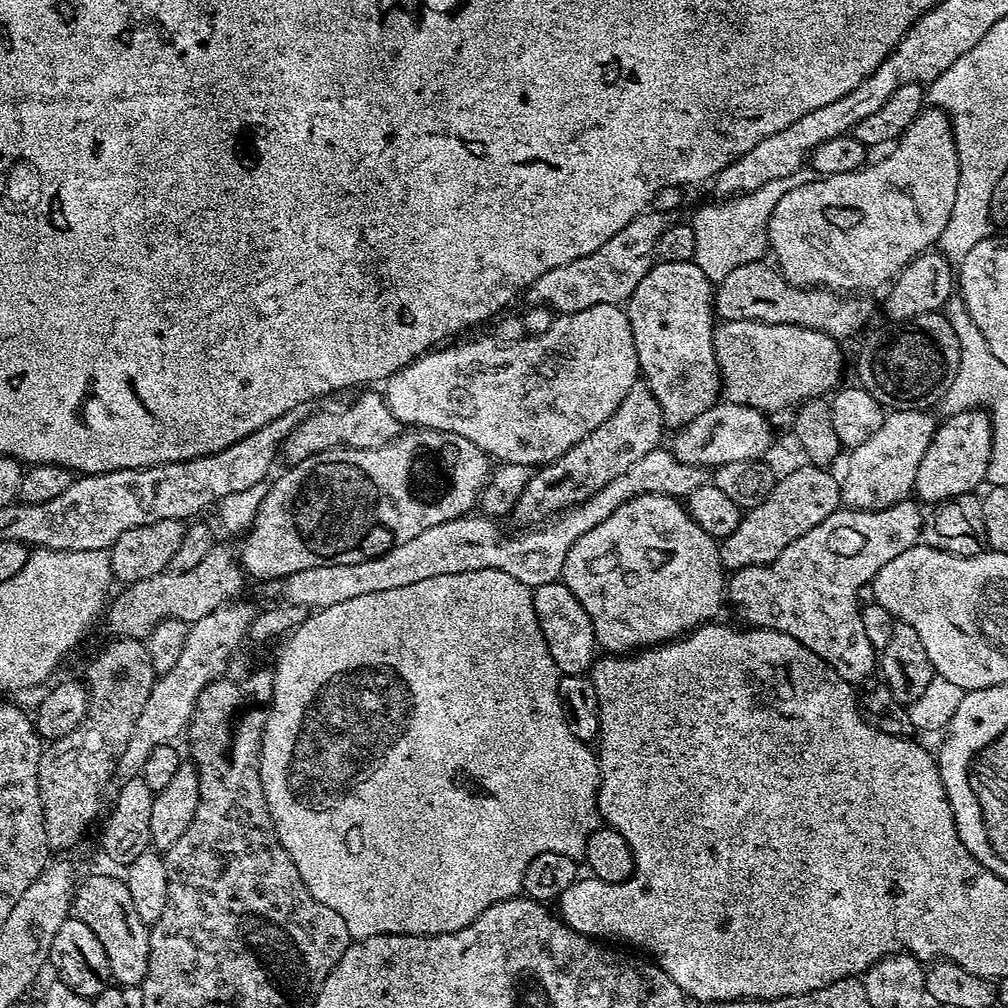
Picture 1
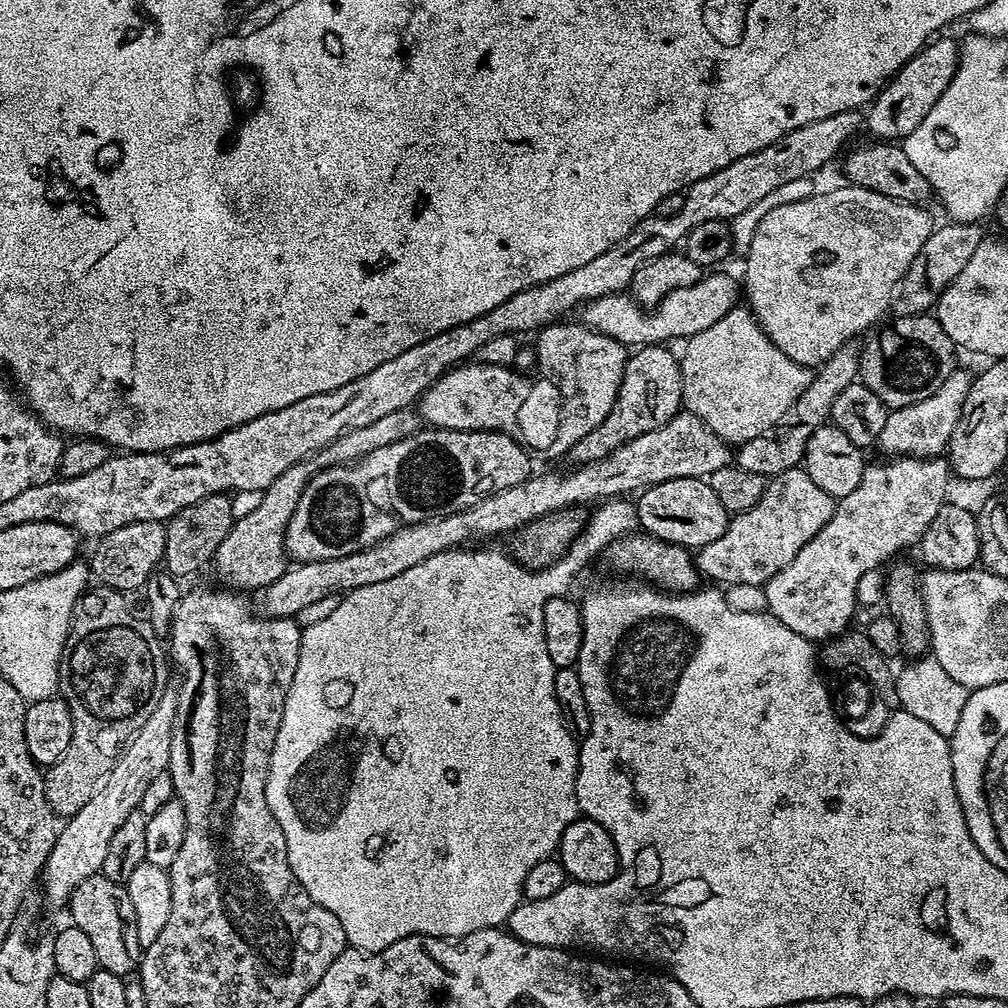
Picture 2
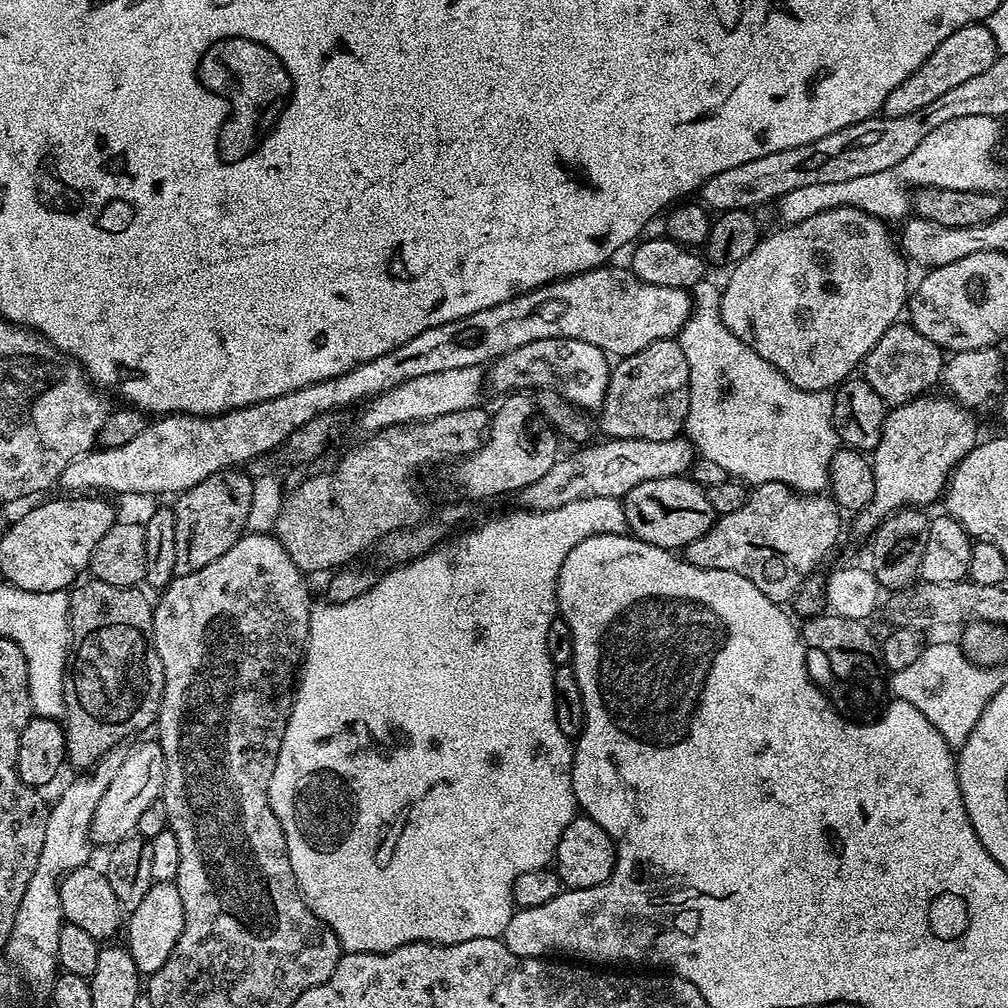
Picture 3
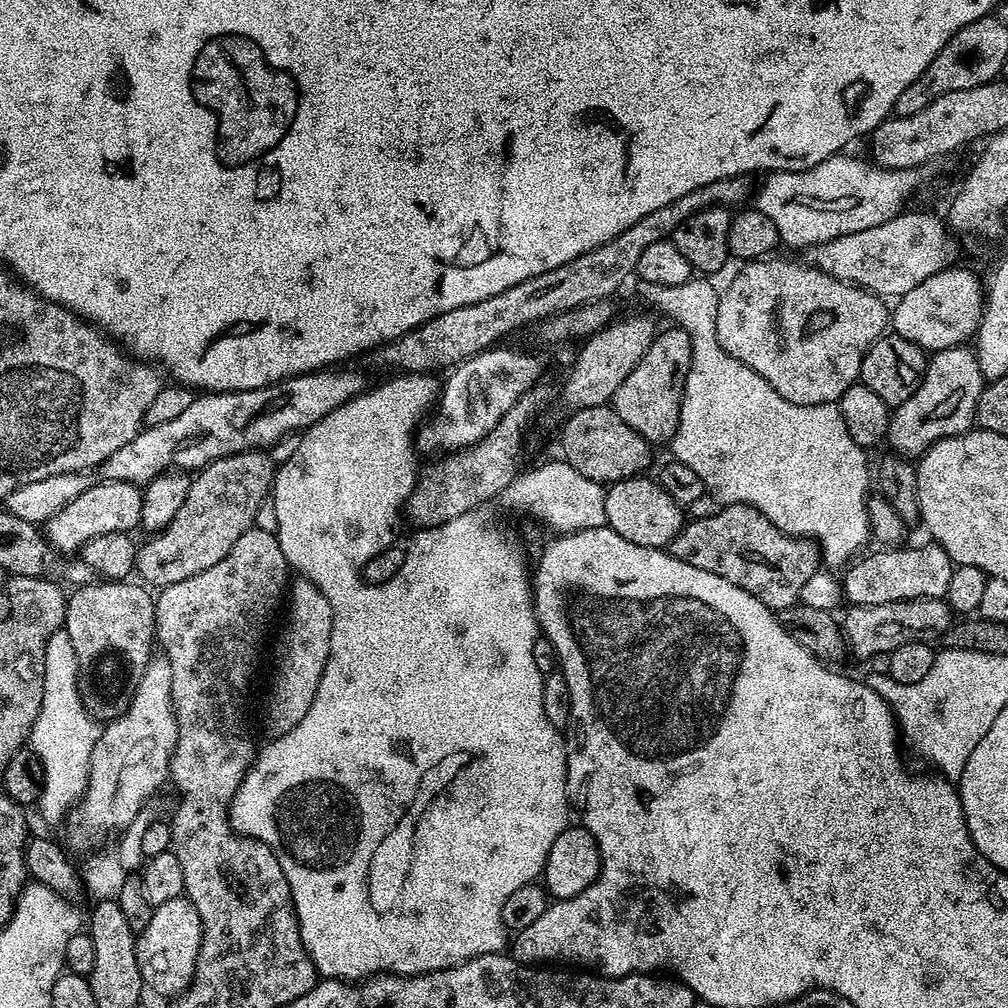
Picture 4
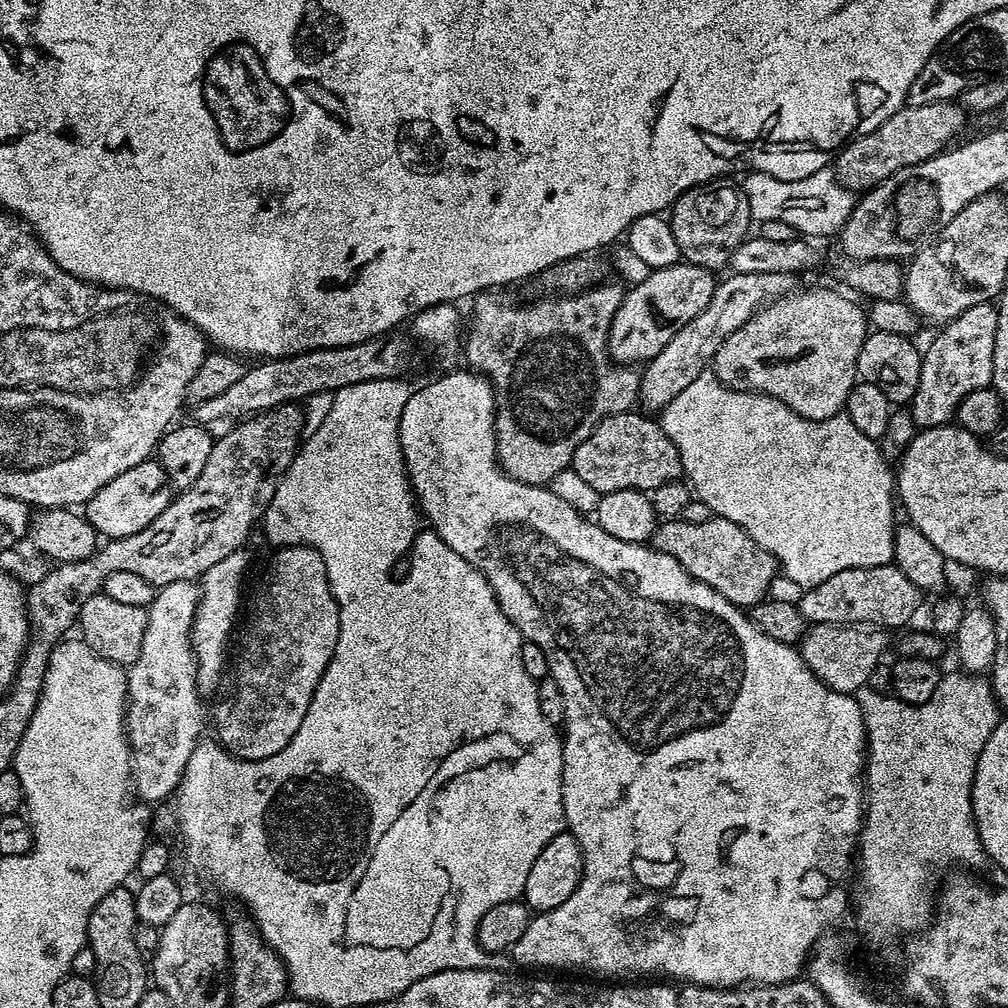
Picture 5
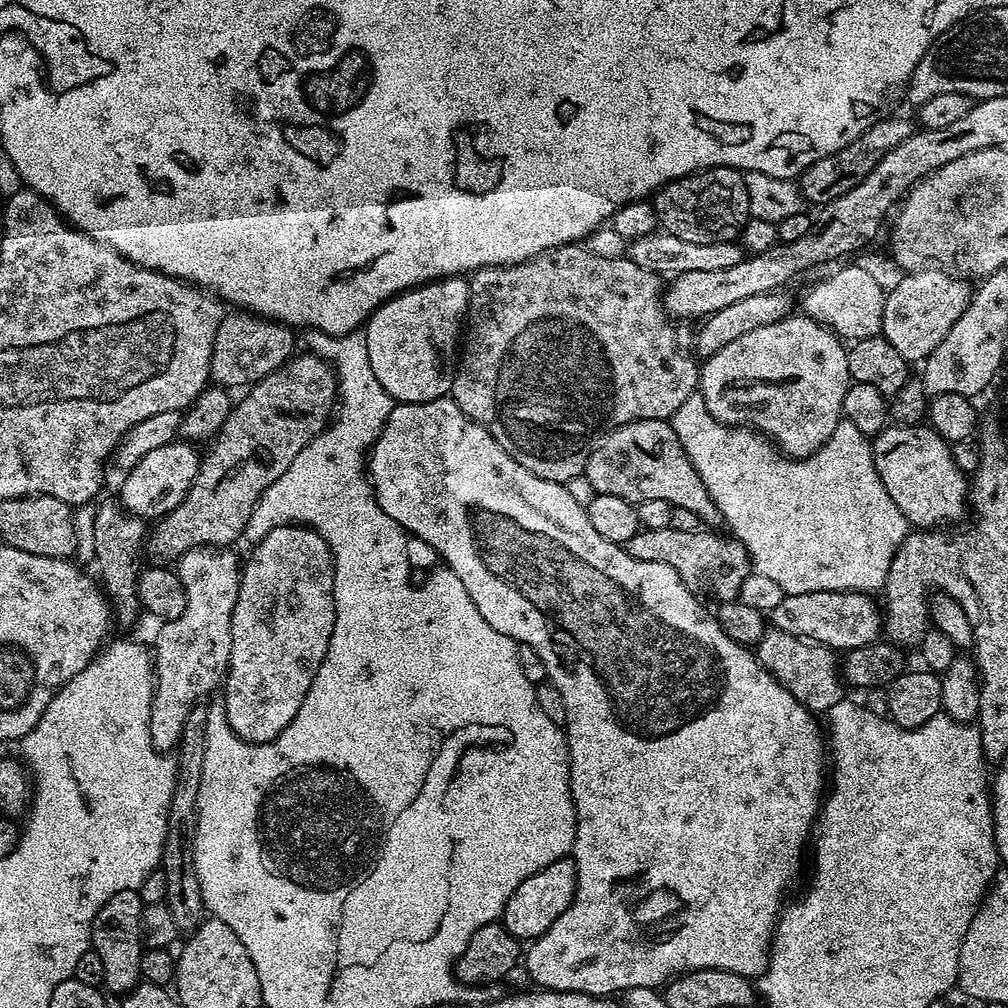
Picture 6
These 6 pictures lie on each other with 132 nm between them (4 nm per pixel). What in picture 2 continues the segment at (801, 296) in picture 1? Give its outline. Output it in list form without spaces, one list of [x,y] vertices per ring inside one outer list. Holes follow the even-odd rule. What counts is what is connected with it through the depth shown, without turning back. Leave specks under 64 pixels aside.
[[[724,270],[701,275],[700,280],[694,282],[694,286],[682,286],[678,290],[670,290],[651,310],[632,299],[631,295],[619,292],[597,300],[589,300],[579,309],[579,319],[586,327],[595,328],[597,332],[602,332],[625,346],[672,342],[668,340],[683,341],[714,326],[714,322],[718,322],[729,310],[737,307],[739,300],[736,299],[741,299],[742,296],[741,285],[737,277],[735,280],[734,277],[720,271]]]

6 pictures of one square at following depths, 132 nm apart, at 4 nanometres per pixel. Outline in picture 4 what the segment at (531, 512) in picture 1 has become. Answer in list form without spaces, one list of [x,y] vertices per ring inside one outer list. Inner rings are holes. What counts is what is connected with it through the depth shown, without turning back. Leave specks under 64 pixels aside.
[[[675,326],[661,331],[656,341],[646,350],[642,362],[630,370],[626,382],[618,386],[610,407],[642,438],[646,438],[653,446],[667,445],[674,438],[678,430],[678,418],[680,417],[680,403],[684,397],[686,386],[686,374],[690,370],[690,338],[686,330]]]

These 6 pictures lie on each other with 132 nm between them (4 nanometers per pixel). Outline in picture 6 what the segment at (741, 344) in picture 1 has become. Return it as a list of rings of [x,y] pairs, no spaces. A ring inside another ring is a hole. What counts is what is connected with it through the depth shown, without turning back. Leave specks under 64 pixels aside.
[[[693,394],[690,398],[686,398],[686,402],[682,402],[682,406],[678,406],[670,423],[674,434],[678,434],[678,442],[682,442],[682,450],[686,450],[686,458],[690,458],[694,470],[698,470],[698,478],[702,478],[706,490],[710,490],[710,498],[714,502],[714,506],[718,506],[721,521],[725,525],[728,523],[729,530],[727,529],[727,531],[744,545],[755,571],[766,574],[766,578],[778,582],[778,586],[782,586],[785,594],[810,594],[811,592],[866,592],[872,594],[875,593],[875,588],[876,591],[883,589],[884,579],[890,570],[890,562],[900,548],[900,543],[908,537],[910,525],[908,519],[902,514],[902,510],[898,510],[898,506],[894,506],[894,498],[890,498],[890,494],[886,494],[886,486],[882,482],[882,478],[878,478],[878,470],[872,461],[872,445],[869,437],[864,436],[862,430],[858,430],[858,426],[854,426],[854,422],[841,418],[838,426],[834,426],[834,434],[830,434],[828,441],[817,452],[803,458],[785,456],[763,432],[755,431],[747,426],[733,426],[723,424],[721,420],[715,420],[710,414],[703,396],[699,394]]]

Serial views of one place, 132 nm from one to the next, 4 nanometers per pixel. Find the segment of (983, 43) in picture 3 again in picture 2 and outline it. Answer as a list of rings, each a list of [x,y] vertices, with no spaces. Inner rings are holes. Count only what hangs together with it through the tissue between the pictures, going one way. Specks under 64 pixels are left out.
[[[936,38],[924,45],[920,53],[910,58],[893,74],[892,79],[884,85],[871,104],[866,108],[866,128],[873,132],[880,142],[904,142],[918,126],[922,126],[922,118],[934,110],[934,102],[942,98],[942,90],[950,86],[954,74],[958,70],[961,45],[952,40]]]

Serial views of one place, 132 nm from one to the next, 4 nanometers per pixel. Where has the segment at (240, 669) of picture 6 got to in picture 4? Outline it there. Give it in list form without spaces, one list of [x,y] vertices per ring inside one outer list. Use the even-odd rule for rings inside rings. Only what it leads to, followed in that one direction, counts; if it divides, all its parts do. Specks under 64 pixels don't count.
[[[296,578],[290,584],[292,609],[288,612],[288,621],[280,632],[280,641],[276,644],[276,669],[272,672],[272,701],[268,704],[264,716],[268,719],[268,728],[273,737],[286,734],[306,718],[310,702],[318,690],[322,670],[326,670],[326,658],[330,658],[330,634],[332,633],[332,611],[326,594],[314,586],[314,582]]]

